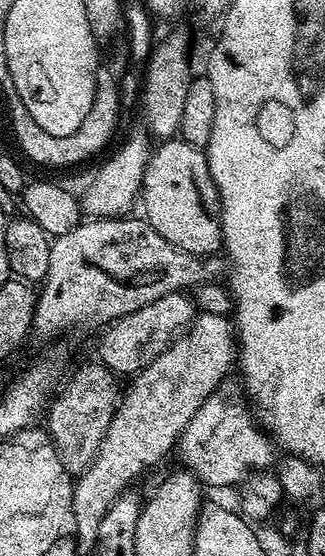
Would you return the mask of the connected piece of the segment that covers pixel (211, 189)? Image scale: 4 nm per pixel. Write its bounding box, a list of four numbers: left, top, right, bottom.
[140,139,222,257]

